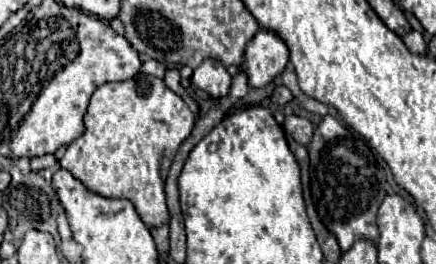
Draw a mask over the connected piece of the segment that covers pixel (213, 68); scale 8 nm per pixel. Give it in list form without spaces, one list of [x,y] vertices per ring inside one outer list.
[[[205,59],[191,77],[191,83],[203,91],[207,91],[211,97],[225,97],[231,87],[231,75],[217,59]]]

